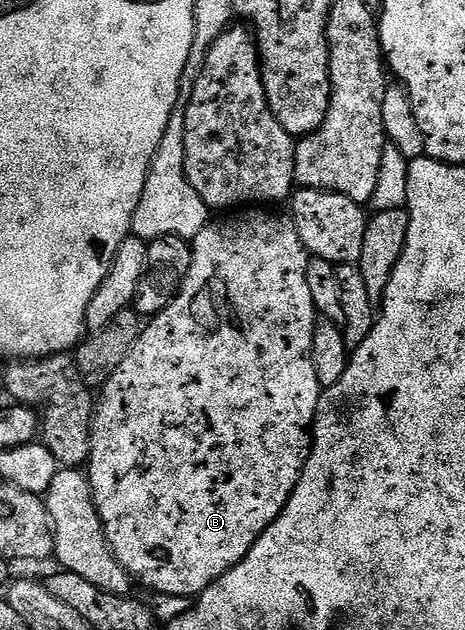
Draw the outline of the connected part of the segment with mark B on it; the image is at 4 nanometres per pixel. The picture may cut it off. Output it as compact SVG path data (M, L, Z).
M243 214L228 222L212 221L191 242L191 267L179 295L173 304L169 304L169 308L154 315L142 327L136 346L102 387L91 432L91 457L85 473L91 484L95 507L103 521L109 548L138 585L140 582L171 598L194 599L247 555L265 528L277 521L296 484L303 477L307 457L311 454L315 413L321 393L311 359L317 311L307 279L308 261L307 250L301 236L297 236L297 228L290 217Z

